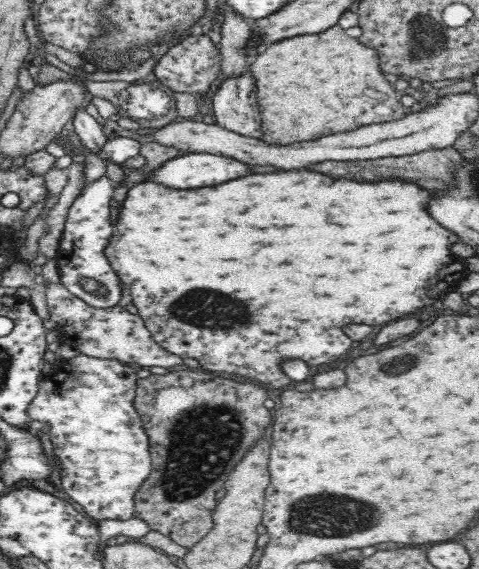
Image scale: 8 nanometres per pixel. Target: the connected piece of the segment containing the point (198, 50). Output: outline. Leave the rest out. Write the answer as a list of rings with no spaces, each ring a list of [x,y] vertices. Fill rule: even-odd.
[[[207,32],[191,34],[183,37],[180,44],[169,48],[151,71],[156,79],[169,86],[175,94],[191,94],[204,97],[210,92],[213,82],[217,82],[220,73],[220,49],[218,49]]]

